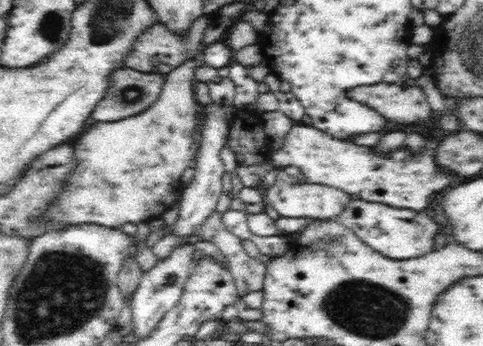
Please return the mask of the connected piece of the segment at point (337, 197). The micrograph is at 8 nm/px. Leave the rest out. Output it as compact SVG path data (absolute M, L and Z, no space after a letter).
M287 167L279 171L276 182L266 192L267 205L275 208L279 216L324 221L335 219L346 207L350 206L350 195L328 186L306 183L302 172L298 168Z

